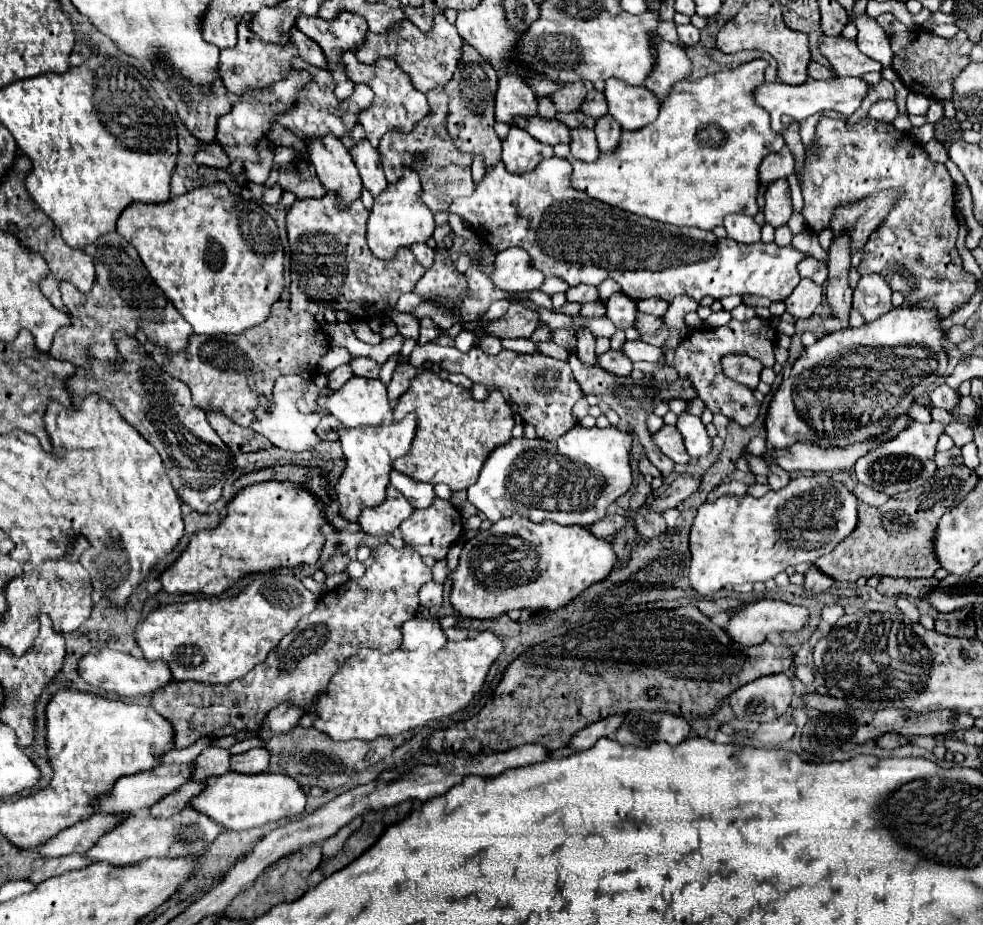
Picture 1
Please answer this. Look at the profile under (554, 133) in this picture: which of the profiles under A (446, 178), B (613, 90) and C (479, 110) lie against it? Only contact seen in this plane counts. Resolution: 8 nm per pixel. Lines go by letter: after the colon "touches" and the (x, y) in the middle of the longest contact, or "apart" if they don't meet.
A: apart
B: apart
C: apart

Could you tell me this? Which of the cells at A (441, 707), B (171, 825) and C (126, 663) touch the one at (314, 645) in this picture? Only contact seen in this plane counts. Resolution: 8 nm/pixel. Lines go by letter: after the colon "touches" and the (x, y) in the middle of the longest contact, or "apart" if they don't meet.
A: touches (357, 653)
B: apart
C: touches (163, 687)

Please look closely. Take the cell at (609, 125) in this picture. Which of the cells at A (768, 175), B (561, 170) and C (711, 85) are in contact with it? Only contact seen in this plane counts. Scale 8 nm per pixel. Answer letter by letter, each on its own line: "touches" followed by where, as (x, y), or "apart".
A: apart
B: apart
C: touches (616, 147)

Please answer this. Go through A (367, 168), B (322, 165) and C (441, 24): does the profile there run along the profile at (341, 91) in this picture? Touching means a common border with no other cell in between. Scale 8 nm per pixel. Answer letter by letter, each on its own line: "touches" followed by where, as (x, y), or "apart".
A: apart
B: apart
C: touches (364, 41)

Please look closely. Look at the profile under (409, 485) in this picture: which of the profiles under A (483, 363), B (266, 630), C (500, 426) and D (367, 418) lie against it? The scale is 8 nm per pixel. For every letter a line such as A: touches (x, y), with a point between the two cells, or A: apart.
A: apart
B: apart
C: touches (412, 477)
D: apart

